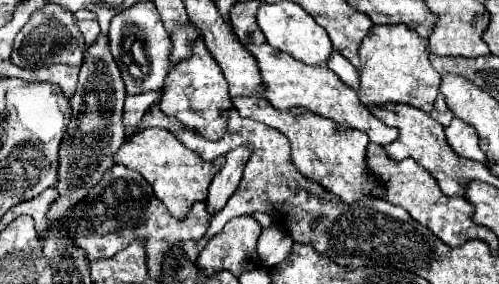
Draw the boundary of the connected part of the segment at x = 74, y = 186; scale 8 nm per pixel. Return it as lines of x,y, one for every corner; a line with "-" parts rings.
100,33
98,39
86,49
84,63
80,67
80,81
74,97
70,99
72,117
68,129
64,133
64,141
58,153
58,183
54,185
58,197
48,209
48,217
52,221
56,217
64,217
76,207
76,201
86,197
88,189
114,167
114,153
126,141
124,125
122,125
122,105
126,99
126,89
120,77
120,69
110,53
108,35

